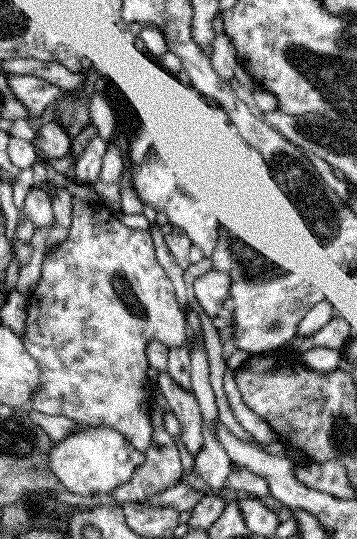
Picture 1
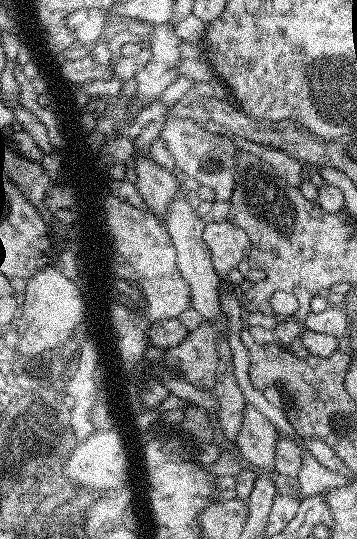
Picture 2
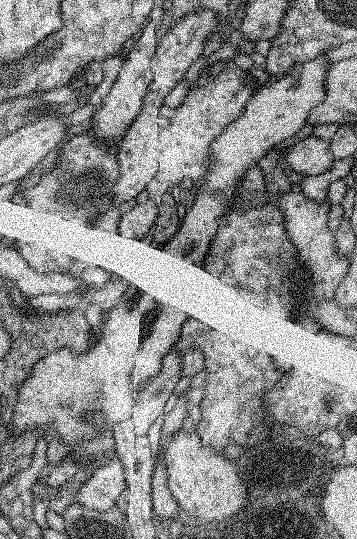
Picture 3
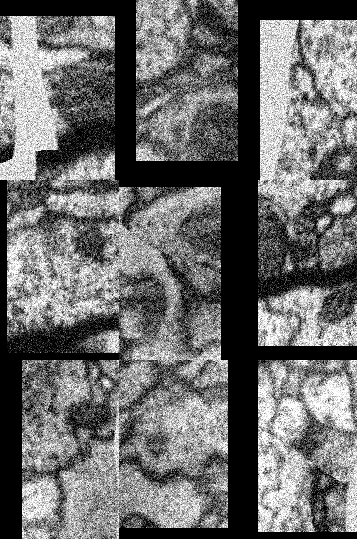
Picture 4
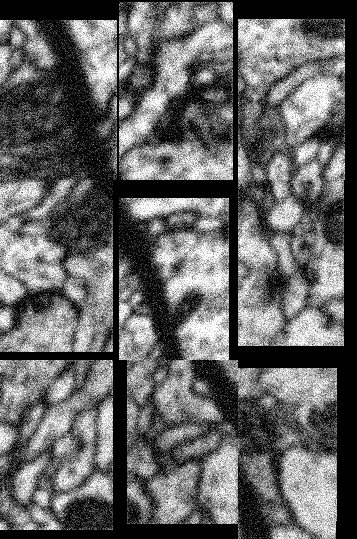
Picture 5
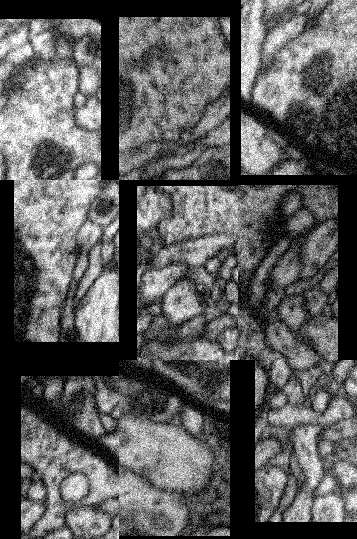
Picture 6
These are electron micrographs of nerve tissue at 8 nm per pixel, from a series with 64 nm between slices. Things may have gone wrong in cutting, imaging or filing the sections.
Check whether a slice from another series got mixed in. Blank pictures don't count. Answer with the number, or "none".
4

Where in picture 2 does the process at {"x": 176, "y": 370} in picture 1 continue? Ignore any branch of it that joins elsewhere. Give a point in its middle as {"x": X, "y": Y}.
{"x": 192, "y": 320}

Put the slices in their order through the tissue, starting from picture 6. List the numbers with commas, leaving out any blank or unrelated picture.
6, 2, 1, 5, 3

